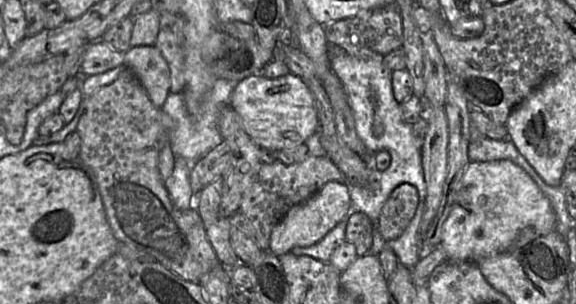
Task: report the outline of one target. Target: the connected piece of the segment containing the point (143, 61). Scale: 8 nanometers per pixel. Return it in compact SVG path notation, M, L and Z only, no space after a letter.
M134 46L124 52L123 66L131 70L156 107L162 107L170 93L170 69L155 46Z

